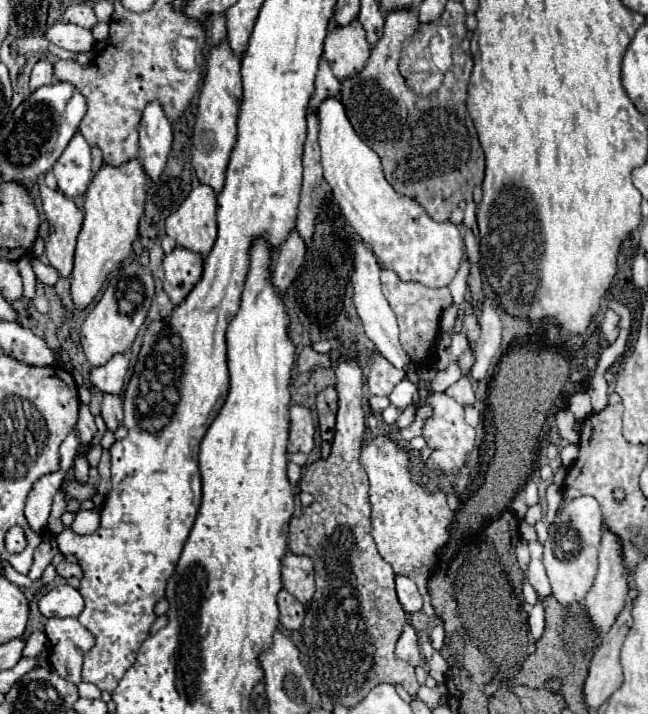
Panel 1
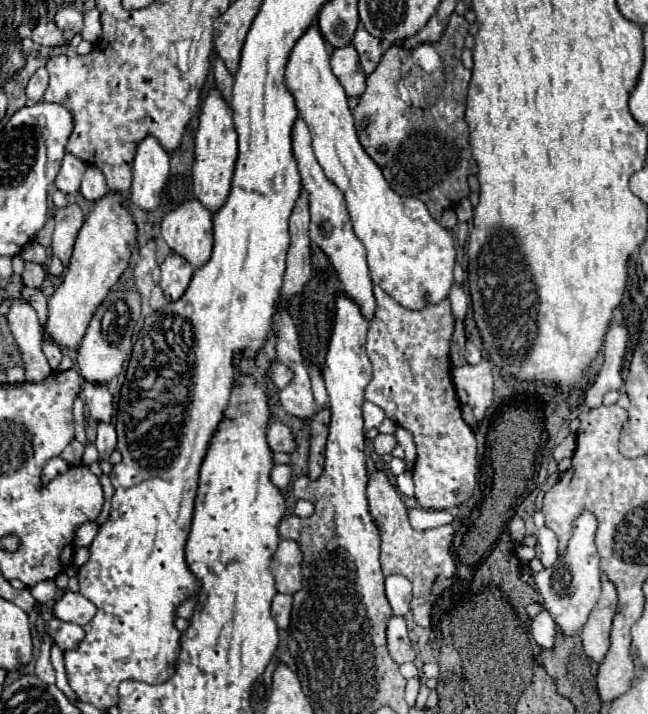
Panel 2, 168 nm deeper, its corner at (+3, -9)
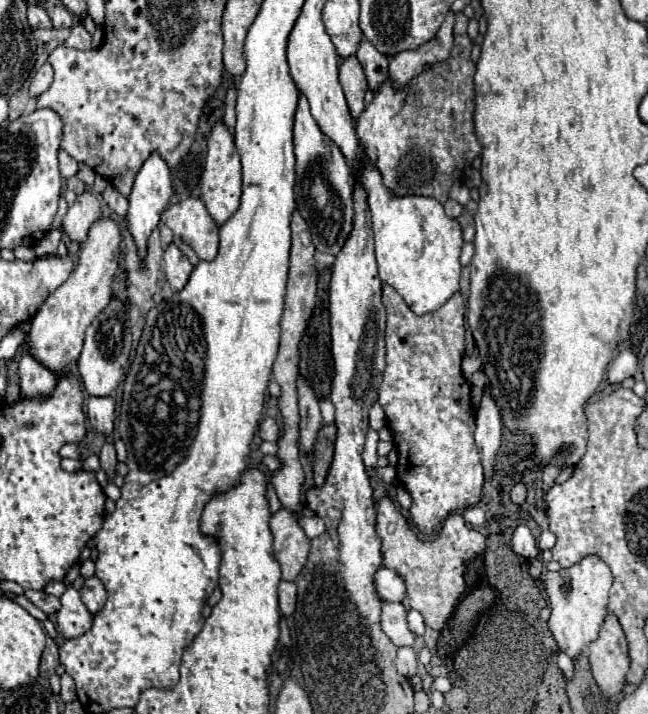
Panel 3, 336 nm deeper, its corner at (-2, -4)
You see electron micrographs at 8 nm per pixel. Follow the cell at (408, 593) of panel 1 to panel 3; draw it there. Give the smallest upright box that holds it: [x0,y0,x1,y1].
[375,566,407,602]

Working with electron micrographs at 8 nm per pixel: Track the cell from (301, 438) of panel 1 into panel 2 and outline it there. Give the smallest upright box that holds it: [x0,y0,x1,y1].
[266,421,296,453]

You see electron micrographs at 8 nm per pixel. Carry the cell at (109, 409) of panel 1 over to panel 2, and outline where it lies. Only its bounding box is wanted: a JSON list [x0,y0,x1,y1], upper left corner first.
[96,423,116,461]

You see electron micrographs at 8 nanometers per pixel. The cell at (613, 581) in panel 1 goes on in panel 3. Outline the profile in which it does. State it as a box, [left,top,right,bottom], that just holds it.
[587,614,627,696]

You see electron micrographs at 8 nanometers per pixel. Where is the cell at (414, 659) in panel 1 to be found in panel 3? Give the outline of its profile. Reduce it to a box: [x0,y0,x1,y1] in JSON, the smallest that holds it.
[381,602,415,648]

